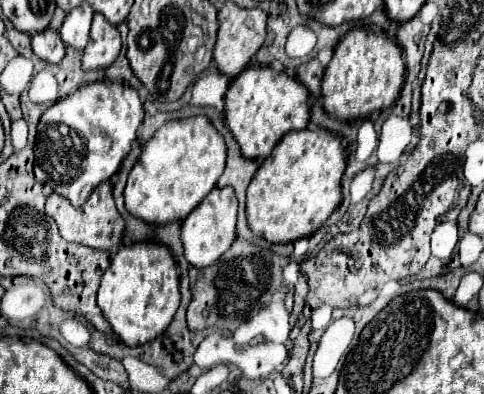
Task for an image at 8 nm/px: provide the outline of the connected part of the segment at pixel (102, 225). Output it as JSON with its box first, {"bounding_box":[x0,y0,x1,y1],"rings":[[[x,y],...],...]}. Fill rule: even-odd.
{"bounding_box":[46,182,124,250],"rings":[[[102,182],[88,198],[88,202],[84,204],[84,208],[74,208],[70,206],[70,202],[66,198],[62,198],[60,194],[50,194],[46,200],[46,212],[56,220],[60,236],[66,242],[78,242],[90,248],[98,248],[98,250],[112,250],[114,244],[120,244],[122,240],[122,232],[124,232],[124,220],[118,214],[116,206],[114,206],[114,198],[112,198],[112,184],[110,182]]]}

